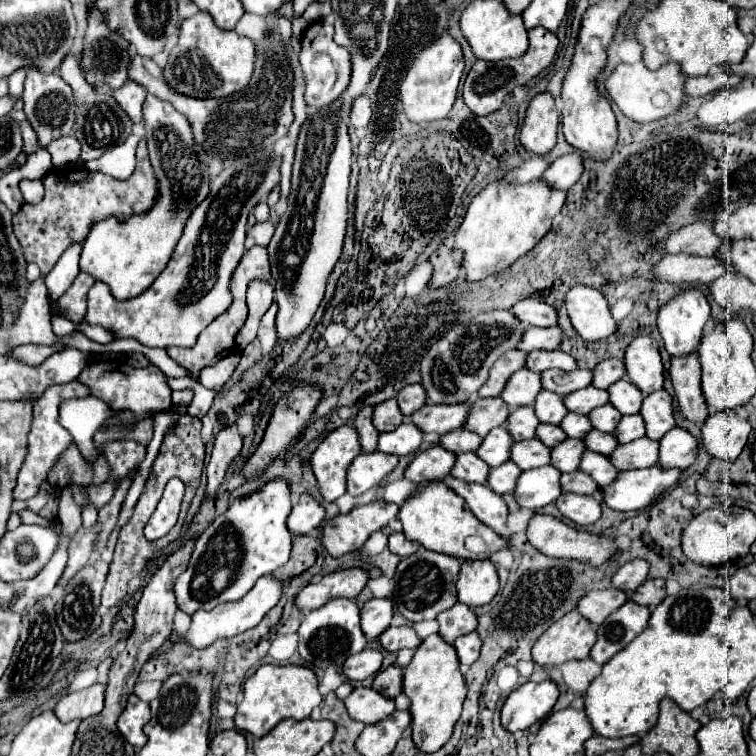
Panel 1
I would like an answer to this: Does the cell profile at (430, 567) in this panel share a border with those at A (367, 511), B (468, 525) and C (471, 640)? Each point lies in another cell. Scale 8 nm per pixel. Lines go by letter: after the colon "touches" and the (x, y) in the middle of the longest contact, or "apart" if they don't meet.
A: apart
B: touches (439, 552)
C: apart

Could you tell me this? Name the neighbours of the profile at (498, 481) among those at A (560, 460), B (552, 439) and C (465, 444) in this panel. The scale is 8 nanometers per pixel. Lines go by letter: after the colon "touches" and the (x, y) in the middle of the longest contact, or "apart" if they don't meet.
A: apart
B: apart
C: apart

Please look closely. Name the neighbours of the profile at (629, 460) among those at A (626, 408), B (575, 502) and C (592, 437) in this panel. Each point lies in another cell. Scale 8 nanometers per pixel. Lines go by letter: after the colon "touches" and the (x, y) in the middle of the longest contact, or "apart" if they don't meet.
A: apart
B: apart
C: touches (613, 450)

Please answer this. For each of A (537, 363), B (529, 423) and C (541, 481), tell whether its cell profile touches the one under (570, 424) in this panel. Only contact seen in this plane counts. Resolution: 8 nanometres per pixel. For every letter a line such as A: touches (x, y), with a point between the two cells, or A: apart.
A: apart
B: apart
C: apart

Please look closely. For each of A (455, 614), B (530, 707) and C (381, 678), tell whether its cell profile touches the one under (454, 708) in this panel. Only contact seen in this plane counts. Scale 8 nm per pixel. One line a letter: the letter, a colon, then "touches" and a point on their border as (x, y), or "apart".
A: touches (444, 639)
B: apart
C: touches (402, 680)

